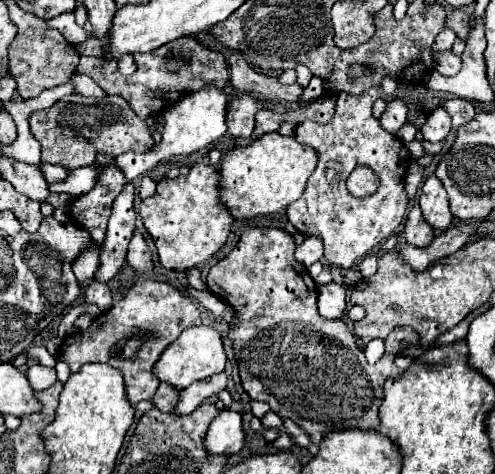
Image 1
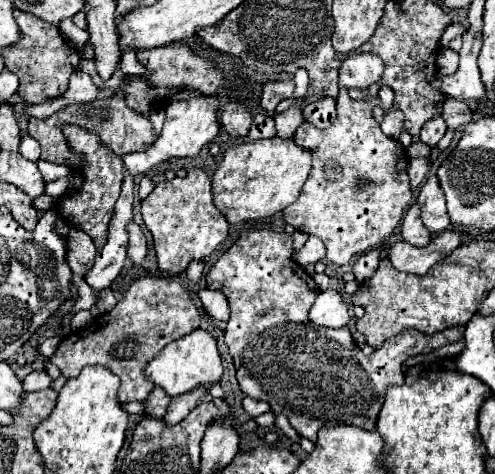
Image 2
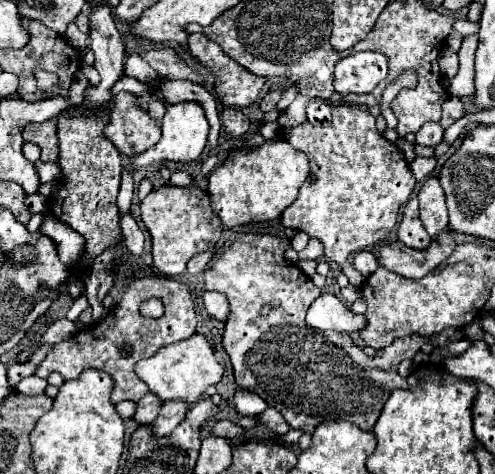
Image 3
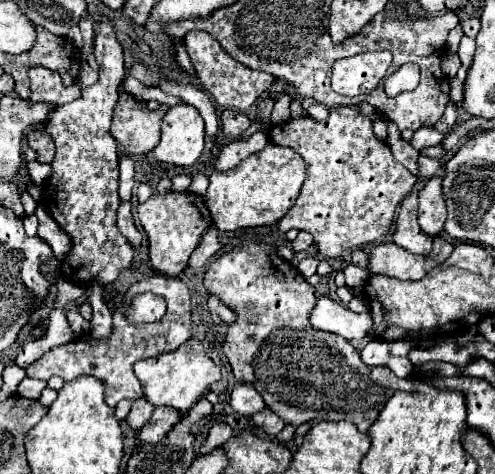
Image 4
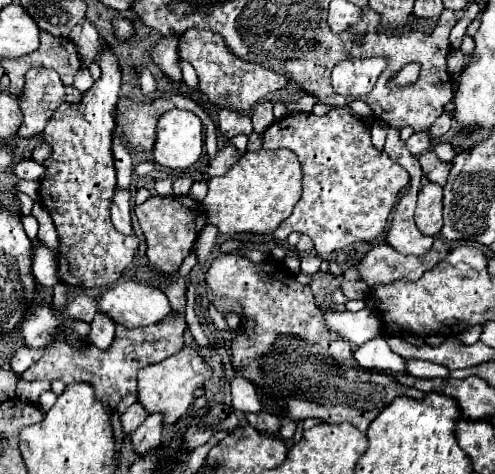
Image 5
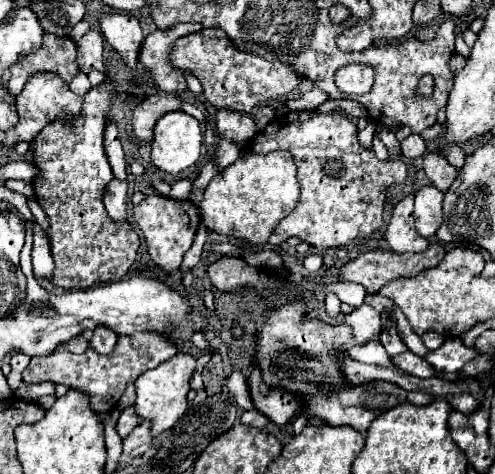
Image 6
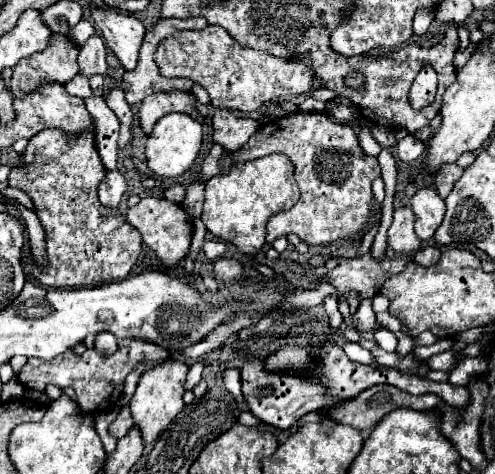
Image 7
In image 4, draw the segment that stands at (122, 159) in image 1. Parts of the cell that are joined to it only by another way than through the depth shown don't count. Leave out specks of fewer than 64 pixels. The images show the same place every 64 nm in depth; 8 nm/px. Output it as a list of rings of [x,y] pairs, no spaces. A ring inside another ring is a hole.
[[[172,106],[160,128],[160,144],[152,150],[158,162],[172,166],[190,166],[204,148],[204,120],[194,106]]]

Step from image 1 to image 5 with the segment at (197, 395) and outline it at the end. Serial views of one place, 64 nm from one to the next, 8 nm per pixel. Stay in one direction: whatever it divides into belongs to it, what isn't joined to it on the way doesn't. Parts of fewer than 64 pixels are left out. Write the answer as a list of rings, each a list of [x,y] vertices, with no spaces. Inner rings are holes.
[[[150,414],[138,428],[136,432],[130,434],[130,442],[132,442],[132,450],[136,454],[146,454],[148,450],[156,448],[162,440],[164,434],[164,426],[160,420],[160,414]]]

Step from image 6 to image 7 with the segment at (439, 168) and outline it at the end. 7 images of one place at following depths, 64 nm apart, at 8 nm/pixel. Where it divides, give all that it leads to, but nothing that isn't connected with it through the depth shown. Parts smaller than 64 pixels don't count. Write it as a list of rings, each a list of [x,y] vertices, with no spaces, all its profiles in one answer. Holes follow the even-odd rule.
[[[450,164],[446,168],[440,168],[440,174],[434,176],[434,182],[436,182],[436,190],[442,198],[446,198],[452,192],[452,188],[454,188],[456,180],[462,176],[462,172],[464,170],[458,164]]]

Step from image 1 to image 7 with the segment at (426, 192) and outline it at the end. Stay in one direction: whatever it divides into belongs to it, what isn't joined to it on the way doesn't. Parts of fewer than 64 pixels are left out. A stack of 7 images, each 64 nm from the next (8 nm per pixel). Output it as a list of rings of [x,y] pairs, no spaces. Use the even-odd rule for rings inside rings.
[[[420,188],[410,198],[410,208],[416,216],[416,234],[420,240],[430,240],[440,226],[446,206],[444,200],[432,188]]]

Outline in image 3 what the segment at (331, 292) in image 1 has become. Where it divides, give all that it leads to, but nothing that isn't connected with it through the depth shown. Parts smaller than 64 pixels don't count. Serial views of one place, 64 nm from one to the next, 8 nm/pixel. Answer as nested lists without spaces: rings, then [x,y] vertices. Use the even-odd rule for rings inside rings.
[[[326,292],[320,294],[308,310],[306,324],[316,330],[336,330],[344,334],[356,334],[366,328],[366,318],[356,316],[340,298]]]

